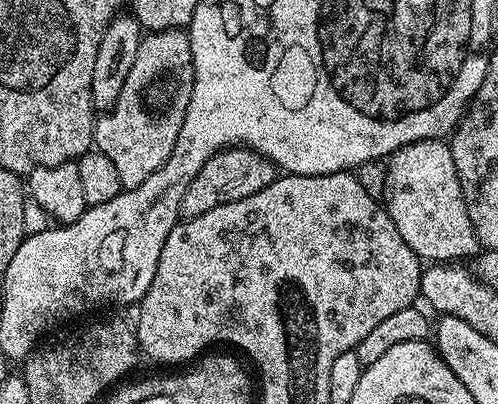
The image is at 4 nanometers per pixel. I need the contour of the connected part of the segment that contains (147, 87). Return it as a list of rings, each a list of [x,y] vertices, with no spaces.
[[[175,28],[165,32],[148,32],[141,39],[138,54],[134,54],[134,70],[126,74],[118,102],[94,124],[95,147],[106,154],[110,162],[114,162],[121,189],[142,186],[142,182],[146,182],[146,178],[150,178],[150,174],[154,174],[154,170],[158,170],[164,165],[166,158],[170,158],[170,150],[174,150],[174,142],[178,142],[178,130],[182,130],[182,122],[186,118],[186,106],[190,106],[193,82],[194,66],[187,31]]]

